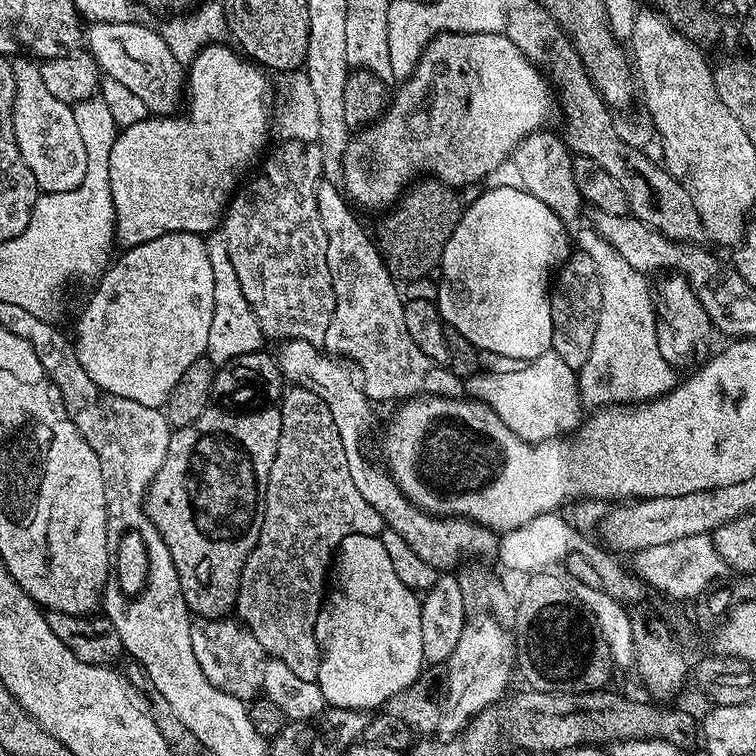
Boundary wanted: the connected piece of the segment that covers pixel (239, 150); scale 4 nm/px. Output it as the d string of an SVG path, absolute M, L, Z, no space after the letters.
M224 42L209 43L194 56L186 72L186 108L188 104L188 113L185 116L180 116L181 114L171 116L152 114L142 122L134 122L130 126L117 131L114 146L110 146L110 190L114 198L114 214L116 215L114 240L119 247L121 244L121 249L127 250L139 244L145 244L154 238L162 238L162 234L170 234L171 232L215 233L221 227L224 211L228 208L228 203L232 200L232 197L236 195L238 185L249 175L248 163L256 155L259 157L265 151L264 143L268 140L268 124L270 128L268 107L272 104L272 88L268 85L267 78L264 77L267 75L253 61L241 55L235 47L227 48L226 45L227 43Z

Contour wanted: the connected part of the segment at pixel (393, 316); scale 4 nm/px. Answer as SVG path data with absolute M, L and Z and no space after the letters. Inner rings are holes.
M321 179L316 197L318 218L322 218L322 230L326 230L326 262L330 266L330 278L336 295L334 318L330 318L330 330L326 330L323 347L331 355L355 365L362 377L364 393L373 402L403 402L422 396L460 396L464 392L464 380L454 375L445 365L435 364L430 358L426 358L426 354L422 354L422 350L414 346L414 338L410 338L410 333L406 331L404 300L396 289L397 281L388 273L377 243L369 231L367 234L360 226L355 216L357 213L350 207L343 191L329 180Z

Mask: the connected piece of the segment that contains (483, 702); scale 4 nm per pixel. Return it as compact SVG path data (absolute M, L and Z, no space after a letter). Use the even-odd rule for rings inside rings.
M473 613L464 623L462 635L445 665L445 694L437 733L444 738L463 732L465 726L482 710L503 699L511 674L514 674L516 645L513 635L491 613Z

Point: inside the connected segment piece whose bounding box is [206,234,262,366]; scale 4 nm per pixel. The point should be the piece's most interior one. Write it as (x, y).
(234, 330)

